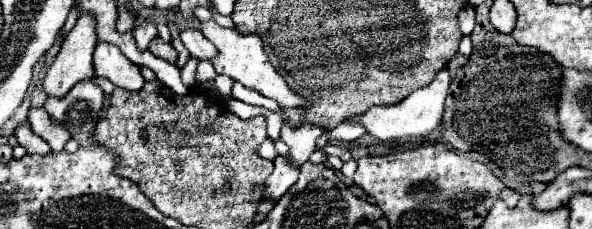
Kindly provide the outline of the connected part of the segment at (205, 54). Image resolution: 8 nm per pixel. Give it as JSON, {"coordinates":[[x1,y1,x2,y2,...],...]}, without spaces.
{"coordinates":[[182,29,180,31,180,41,190,51,192,57,200,57,200,59,212,61,212,55,216,53,216,47,212,47,212,43,196,29]]}

